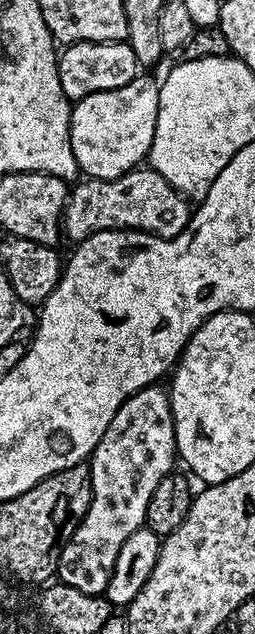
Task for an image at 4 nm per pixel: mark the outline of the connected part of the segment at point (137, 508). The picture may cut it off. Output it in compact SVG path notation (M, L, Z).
M152 386L142 388L119 407L113 414L113 422L101 434L101 442L91 452L89 467L91 470L91 501L89 510L79 520L77 530L69 538L69 542L61 550L58 579L62 583L73 586L73 590L81 590L81 594L104 595L107 583L113 574L113 562L117 562L117 554L121 554L121 546L125 546L125 538L147 523L147 507L149 498L153 498L153 490L157 490L157 482L163 476L172 475L174 464L177 464L175 451L175 423L171 413L171 397L166 387Z

